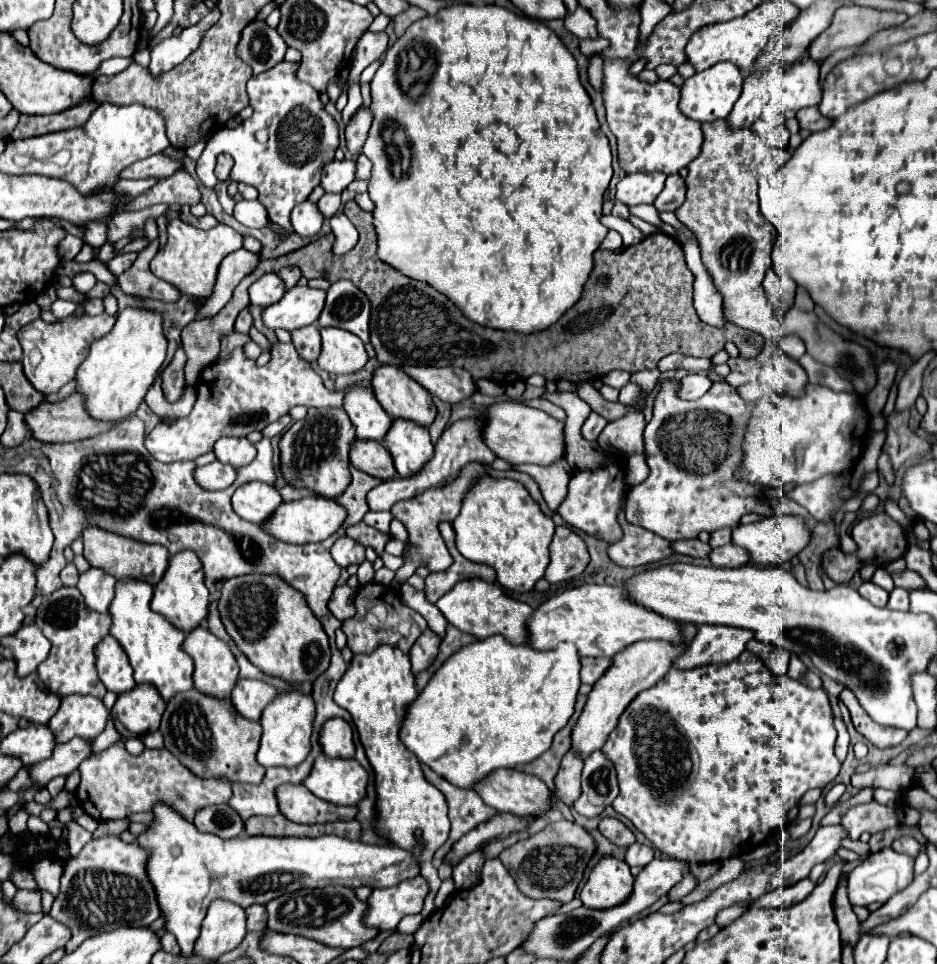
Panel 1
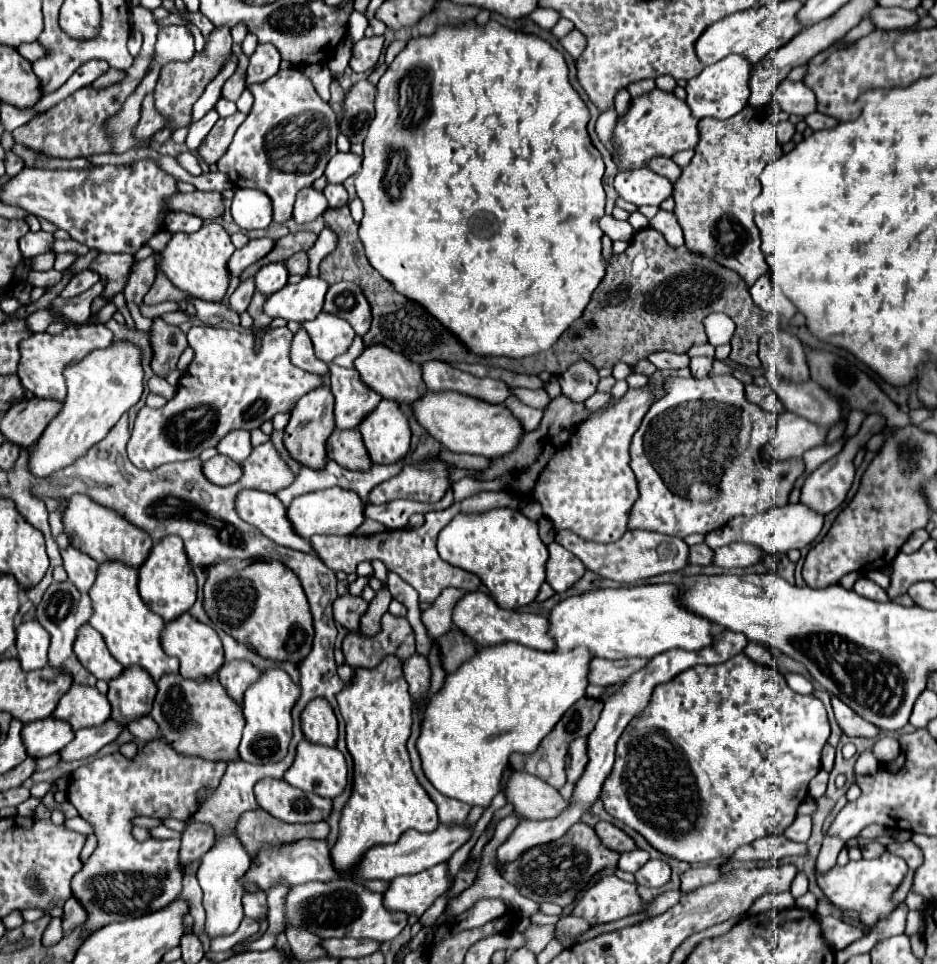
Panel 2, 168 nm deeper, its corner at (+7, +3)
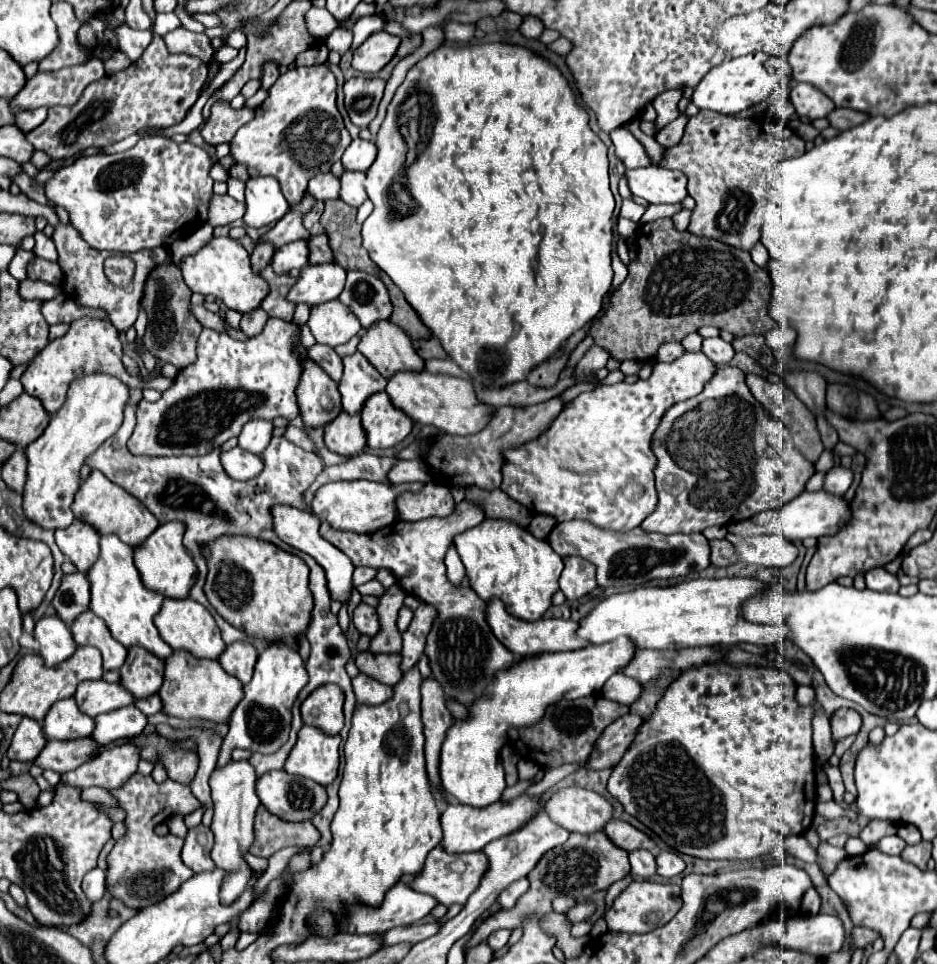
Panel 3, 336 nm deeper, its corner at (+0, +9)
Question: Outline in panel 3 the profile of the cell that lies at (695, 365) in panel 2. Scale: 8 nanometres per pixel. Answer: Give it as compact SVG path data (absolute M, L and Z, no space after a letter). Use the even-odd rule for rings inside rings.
M721 337L715 339L705 339L703 341L703 353L715 363L715 365L725 365L733 359L735 351L731 347L731 343L725 343Z

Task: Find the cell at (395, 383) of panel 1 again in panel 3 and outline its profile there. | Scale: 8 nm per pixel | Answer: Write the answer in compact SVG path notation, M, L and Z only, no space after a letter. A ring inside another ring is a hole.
M379 321L377 325L363 331L359 351L385 379L397 371L419 373L425 369L425 361L413 349L411 339L389 321Z

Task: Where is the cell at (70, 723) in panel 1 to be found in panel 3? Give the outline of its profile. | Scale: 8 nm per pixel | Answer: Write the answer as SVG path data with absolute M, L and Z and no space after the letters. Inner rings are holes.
M103 679L83 681L73 697L79 709L89 717L109 713L133 703L133 695L129 695L129 691L125 691L119 683L107 683Z

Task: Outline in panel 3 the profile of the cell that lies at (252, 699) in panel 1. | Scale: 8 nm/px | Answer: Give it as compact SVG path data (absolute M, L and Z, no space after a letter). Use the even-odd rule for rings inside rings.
M247 641L227 645L227 649L219 657L221 667L229 675L235 675L241 683L249 683L255 669L255 661L257 661L257 649Z

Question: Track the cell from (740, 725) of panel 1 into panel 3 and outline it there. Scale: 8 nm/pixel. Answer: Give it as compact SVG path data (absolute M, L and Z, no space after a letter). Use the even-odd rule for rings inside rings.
M727 661L705 663L705 667L691 667L683 671L677 681L669 685L665 695L659 699L655 711L639 725L637 735L629 749L625 751L623 759L613 767L613 773L607 783L607 791L623 805L623 809L639 819L645 827L657 833L671 849L701 857L701 859L731 859L743 861L753 859L771 849L771 845L779 843L787 835L803 835L815 815L815 799L817 799L817 775L815 775L815 749L813 749L813 705L799 705L795 701L795 681L789 673L777 667L755 667L755 665L731 665Z

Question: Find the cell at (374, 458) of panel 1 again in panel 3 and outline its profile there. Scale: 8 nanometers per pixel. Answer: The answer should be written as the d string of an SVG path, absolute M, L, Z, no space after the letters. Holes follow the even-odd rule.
M343 411L337 419L325 425L325 447L343 457L355 457L363 453L367 443L359 415L349 415Z

